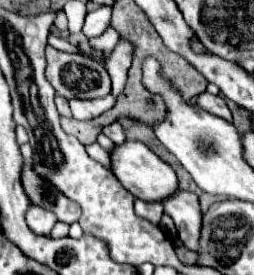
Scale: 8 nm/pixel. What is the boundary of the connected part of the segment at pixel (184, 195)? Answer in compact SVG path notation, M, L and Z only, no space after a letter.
M176 191L174 197L164 199L164 213L172 217L180 241L196 251L198 249L198 235L200 235L200 223L202 223L202 211L198 197L190 191Z

